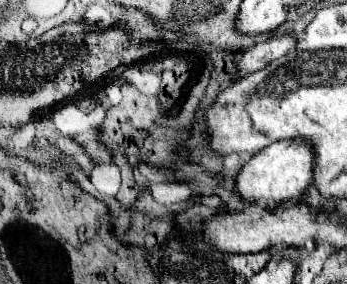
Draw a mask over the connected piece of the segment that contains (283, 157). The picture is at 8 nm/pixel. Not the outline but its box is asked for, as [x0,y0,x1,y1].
[237,139,313,205]

